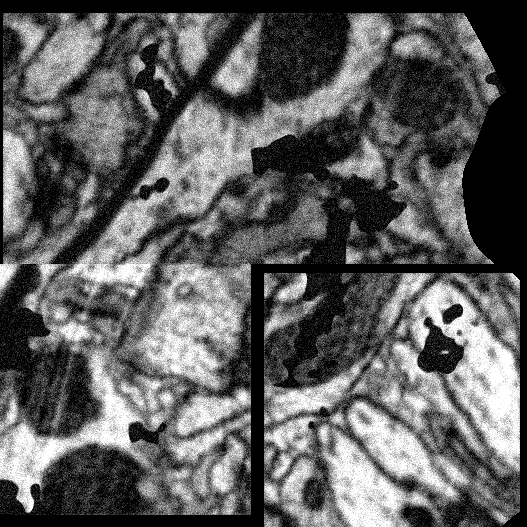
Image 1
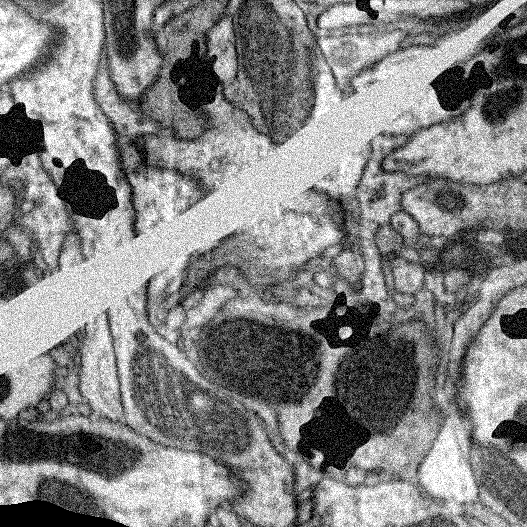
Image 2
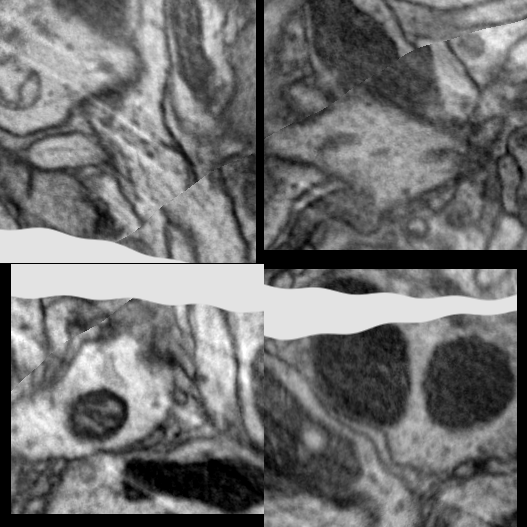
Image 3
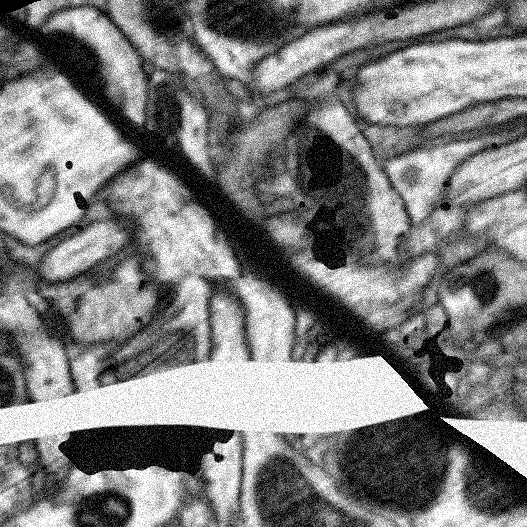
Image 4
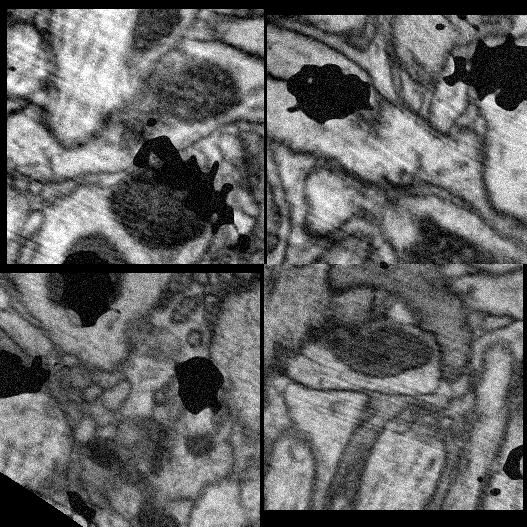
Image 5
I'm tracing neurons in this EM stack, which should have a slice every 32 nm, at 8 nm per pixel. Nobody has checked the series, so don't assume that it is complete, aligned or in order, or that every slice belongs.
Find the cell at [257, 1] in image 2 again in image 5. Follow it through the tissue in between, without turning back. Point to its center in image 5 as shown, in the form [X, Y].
[384, 358]

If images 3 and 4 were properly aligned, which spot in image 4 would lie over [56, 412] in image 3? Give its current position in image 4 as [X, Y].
[57, 512]

